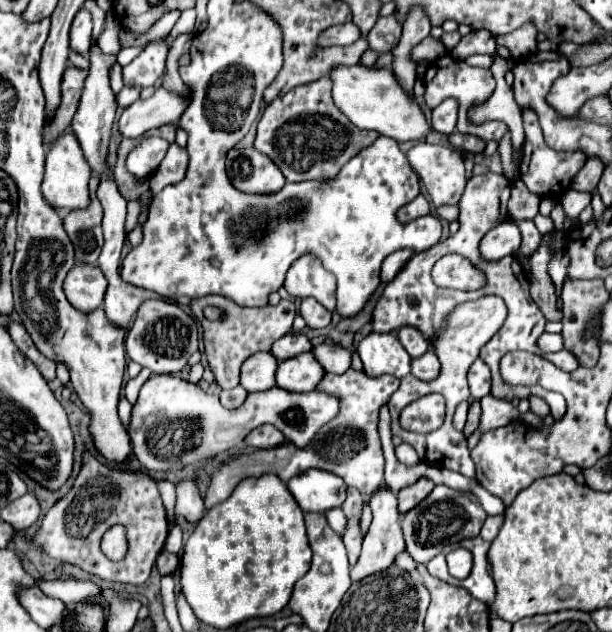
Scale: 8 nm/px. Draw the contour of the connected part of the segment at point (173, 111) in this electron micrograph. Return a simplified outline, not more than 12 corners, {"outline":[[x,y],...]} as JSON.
{"outline":[[157,85],[149,99],[123,111],[123,137],[177,123],[191,91],[179,95]]}

